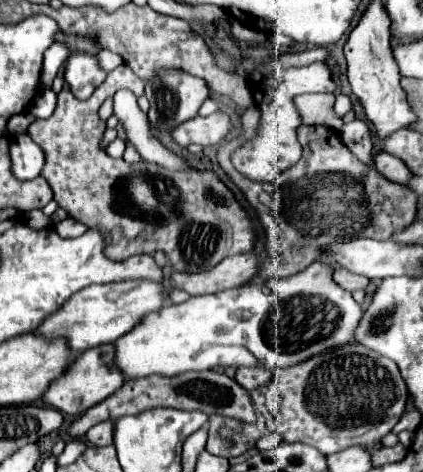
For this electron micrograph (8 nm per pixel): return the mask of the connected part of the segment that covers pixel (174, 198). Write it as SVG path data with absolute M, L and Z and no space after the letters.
M119 65L107 75L107 79L87 101L79 101L71 91L61 91L57 95L57 107L53 115L49 119L37 119L33 127L29 127L29 137L35 143L41 143L45 151L45 167L41 175L53 189L53 199L57 205L65 209L75 221L87 225L89 229L99 229L105 239L105 257L113 261L123 261L131 255L153 255L155 251L163 251L175 271L197 273L215 267L229 255L251 251L255 243L251 223L233 193L219 181L213 171L167 171L145 161L129 165L123 159L113 159L99 149L105 123L99 119L97 111L103 101L113 97L119 89L129 89L139 97L145 91L145 83L129 67Z

